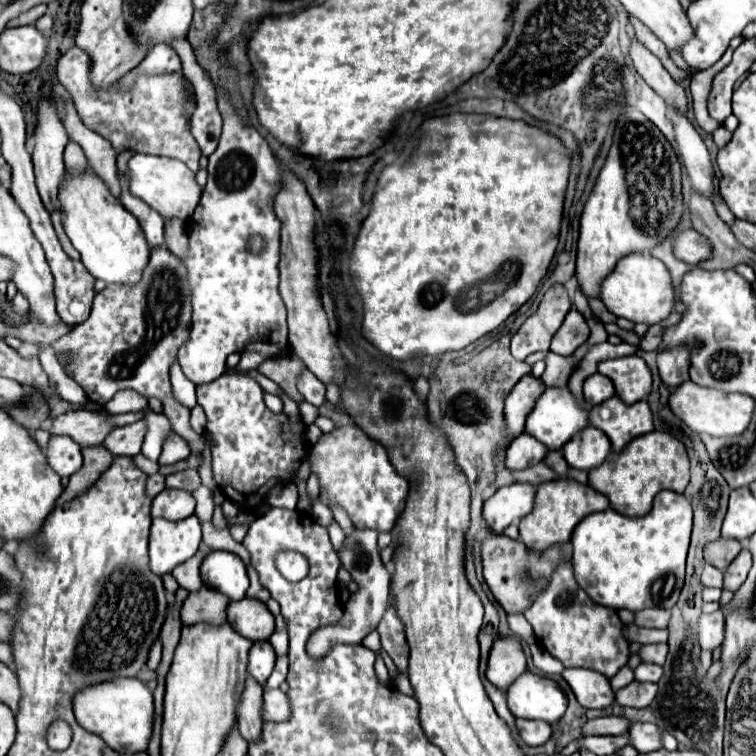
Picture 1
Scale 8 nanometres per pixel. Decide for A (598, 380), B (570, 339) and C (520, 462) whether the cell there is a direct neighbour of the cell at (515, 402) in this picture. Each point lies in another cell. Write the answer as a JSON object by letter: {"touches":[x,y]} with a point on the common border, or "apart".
{"A":"apart","B":"apart","C":{"touches":[515,437]}}

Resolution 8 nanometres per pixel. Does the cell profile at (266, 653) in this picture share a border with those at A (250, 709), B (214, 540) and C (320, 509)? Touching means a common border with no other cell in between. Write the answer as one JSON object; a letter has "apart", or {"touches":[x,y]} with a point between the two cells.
{"A":{"touches":[255,679]},"B":"apart","C":"apart"}

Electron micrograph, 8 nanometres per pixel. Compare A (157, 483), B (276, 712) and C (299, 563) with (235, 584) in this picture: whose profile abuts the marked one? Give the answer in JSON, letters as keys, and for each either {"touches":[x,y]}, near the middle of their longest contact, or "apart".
{"A":"apart","B":"apart","C":"apart"}

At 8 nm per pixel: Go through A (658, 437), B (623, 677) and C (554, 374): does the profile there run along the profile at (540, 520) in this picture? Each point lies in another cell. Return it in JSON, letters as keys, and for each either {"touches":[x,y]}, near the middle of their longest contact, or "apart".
{"A":{"touches":[600,492]},"B":"apart","C":"apart"}

